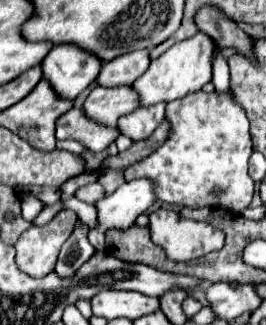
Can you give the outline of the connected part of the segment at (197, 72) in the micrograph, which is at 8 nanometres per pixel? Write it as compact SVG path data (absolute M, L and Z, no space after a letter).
M196 33L194 37L172 45L166 53L162 53L158 59L154 59L150 63L150 67L146 69L146 73L142 77L138 77L134 81L132 89L138 93L140 107L170 103L174 99L182 99L190 93L200 91L212 79L212 65L210 65L212 51L214 51L214 43L204 33Z

